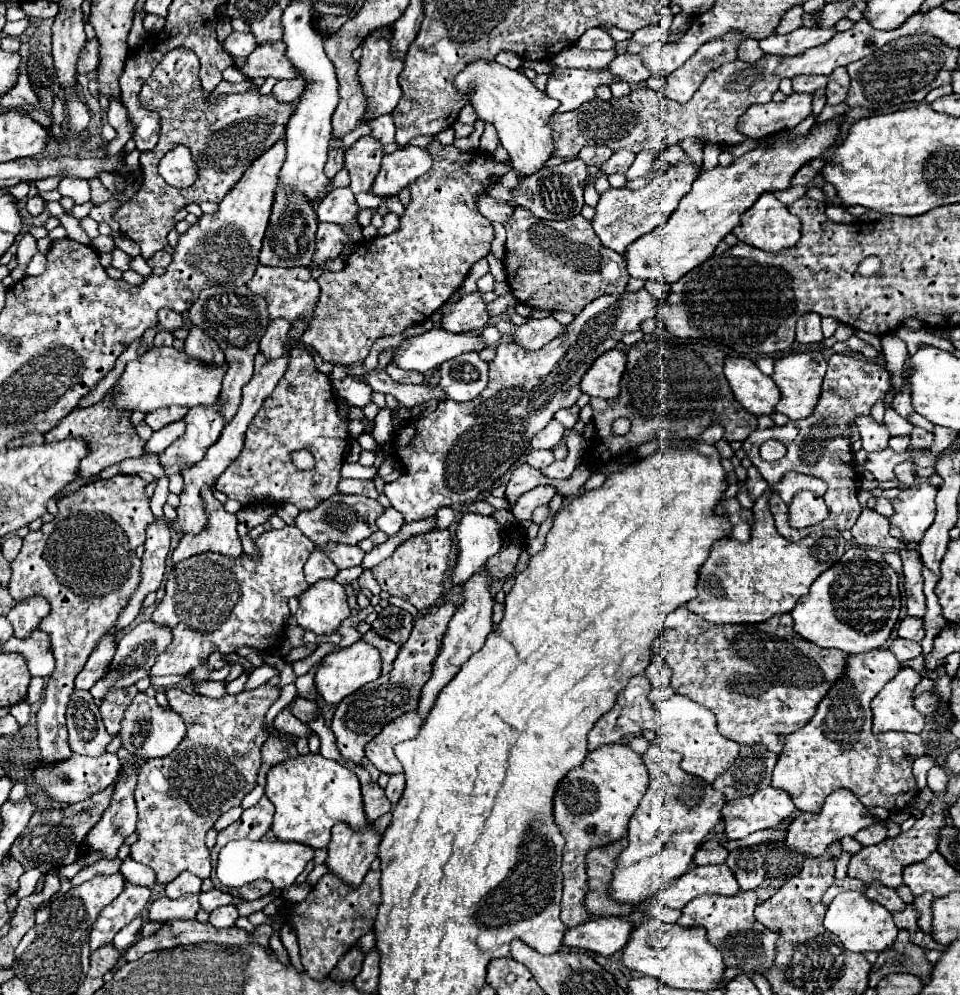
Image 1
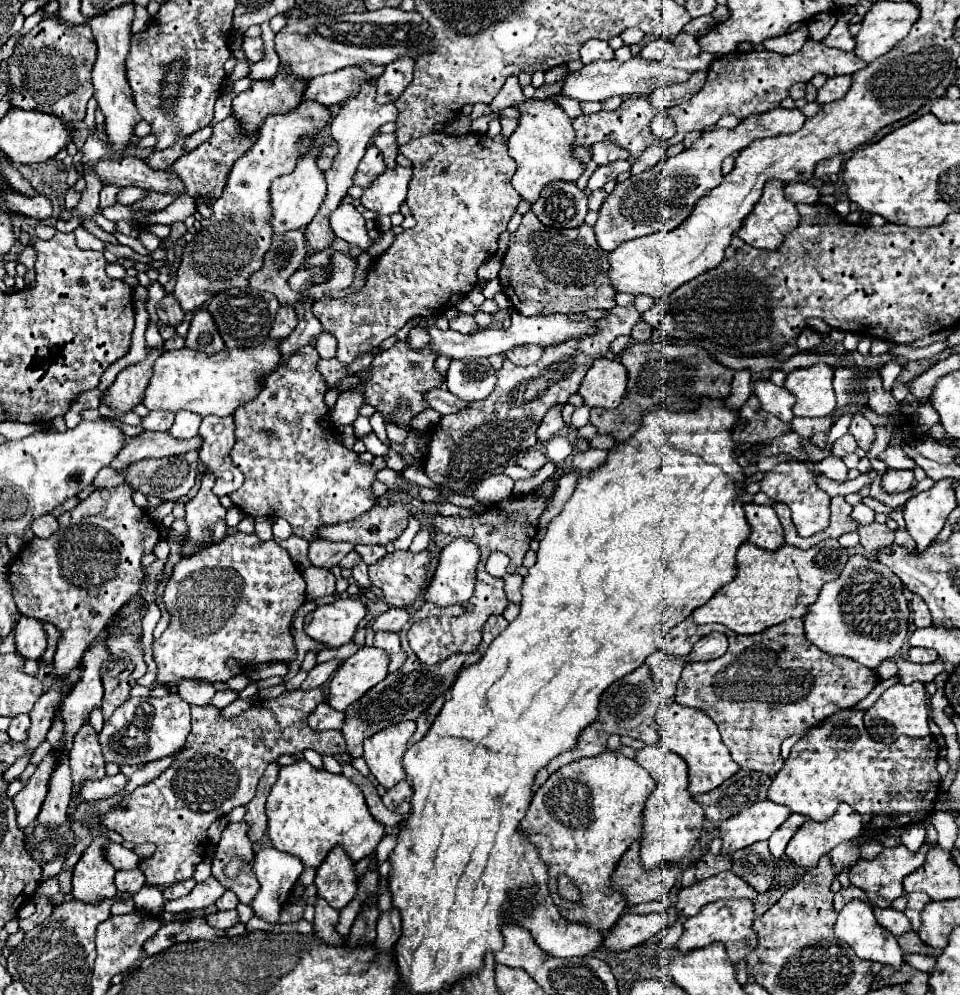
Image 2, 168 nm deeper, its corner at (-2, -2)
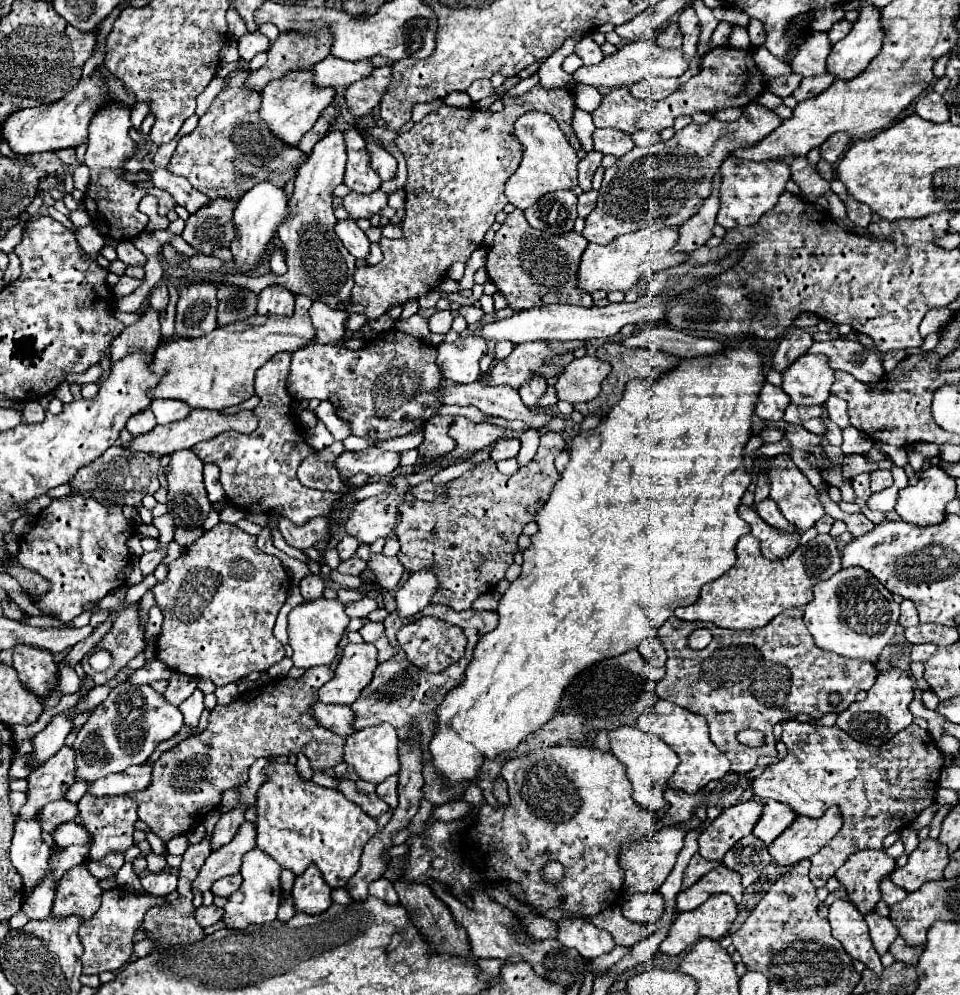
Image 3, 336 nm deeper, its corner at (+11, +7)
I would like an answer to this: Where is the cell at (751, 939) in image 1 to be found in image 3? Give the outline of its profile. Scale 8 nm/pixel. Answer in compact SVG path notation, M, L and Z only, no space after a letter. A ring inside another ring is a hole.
M713 894L699 908L677 914L667 938L661 942L661 952L681 954L703 936L719 940L729 932L735 918L737 906L733 898L727 894Z

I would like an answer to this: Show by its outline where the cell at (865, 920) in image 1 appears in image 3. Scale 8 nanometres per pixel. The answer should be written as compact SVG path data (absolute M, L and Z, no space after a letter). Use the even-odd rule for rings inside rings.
M835 900L829 906L829 922L833 936L843 944L849 956L863 962L875 974L881 974L883 964L873 948L863 914L849 900Z

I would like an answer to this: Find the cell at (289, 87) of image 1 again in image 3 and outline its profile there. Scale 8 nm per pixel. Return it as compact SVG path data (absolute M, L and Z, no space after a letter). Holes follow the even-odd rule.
M327 56L325 60L317 62L313 68L315 74L315 86L319 88L347 88L357 80L363 80L371 74L373 64L371 60L359 60L359 62L349 62L341 60L335 56Z

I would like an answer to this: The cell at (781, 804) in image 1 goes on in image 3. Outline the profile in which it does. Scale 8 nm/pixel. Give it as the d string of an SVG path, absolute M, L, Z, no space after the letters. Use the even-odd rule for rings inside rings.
M757 800L739 802L725 808L699 836L699 854L709 860L721 862L723 854L739 842L743 836L751 834L755 824L763 814L763 804Z

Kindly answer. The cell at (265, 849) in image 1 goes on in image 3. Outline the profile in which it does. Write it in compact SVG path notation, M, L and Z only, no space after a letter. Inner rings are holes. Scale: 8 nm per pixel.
M257 846L253 850L249 850L243 856L243 864L241 864L241 876L243 876L243 884L241 888L231 894L227 898L225 904L225 914L223 914L223 922L227 924L227 928L245 928L247 924L265 924L265 922L273 922L277 916L277 908L279 908L279 898L281 898L281 884L279 884L279 876L281 876L281 866L263 850L259 850Z

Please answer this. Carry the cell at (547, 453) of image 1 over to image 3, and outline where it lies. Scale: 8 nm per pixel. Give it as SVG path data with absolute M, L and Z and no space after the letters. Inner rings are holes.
M503 438L499 440L493 450L491 450L491 458L493 462L499 462L499 460L509 460L509 458L517 458L521 450L521 442L519 438Z

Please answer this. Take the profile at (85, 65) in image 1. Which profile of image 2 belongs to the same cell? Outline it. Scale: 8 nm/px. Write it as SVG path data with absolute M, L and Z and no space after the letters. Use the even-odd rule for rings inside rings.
M44 17L32 31L18 37L14 55L8 59L6 75L12 87L10 107L38 109L42 113L56 115L64 121L82 121L86 115L86 103L94 93L92 81L90 81L90 71L92 71L94 61L96 61L96 43L94 43L94 35L88 23L70 25L70 23L60 21L60 17Z

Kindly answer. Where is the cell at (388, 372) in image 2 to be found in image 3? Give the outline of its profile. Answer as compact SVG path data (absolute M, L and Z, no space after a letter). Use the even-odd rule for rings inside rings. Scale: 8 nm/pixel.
M399 330L385 332L359 350L349 350L345 344L309 344L293 352L287 390L293 398L307 400L327 400L335 394L341 404L337 414L353 424L355 436L375 434L375 442L387 440L409 434L441 406L435 390L443 376L435 364L435 354L435 346Z

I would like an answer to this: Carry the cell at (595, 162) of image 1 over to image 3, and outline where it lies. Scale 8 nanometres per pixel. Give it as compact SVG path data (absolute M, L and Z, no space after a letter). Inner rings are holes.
M603 128L603 130L595 130L593 134L593 148L597 152L603 152L603 154L613 154L617 158L625 156L631 148L633 148L633 140L619 132L619 130L613 130L613 128Z

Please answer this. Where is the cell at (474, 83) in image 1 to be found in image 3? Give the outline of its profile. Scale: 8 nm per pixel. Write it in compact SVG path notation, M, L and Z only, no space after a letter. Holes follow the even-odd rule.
M537 110L525 112L515 122L513 136L523 146L523 160L515 170L515 174L505 184L505 196L513 206L527 210L529 206L533 206L535 200L539 200L539 196L551 190L563 190L563 188L571 190L577 184L577 164L579 164L577 152L571 148L561 126L551 114Z

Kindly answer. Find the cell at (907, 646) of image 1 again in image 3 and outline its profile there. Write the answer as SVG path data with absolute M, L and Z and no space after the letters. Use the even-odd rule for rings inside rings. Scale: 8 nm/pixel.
M913 644L911 646L911 660L913 662L927 662L935 654L937 646L933 644Z

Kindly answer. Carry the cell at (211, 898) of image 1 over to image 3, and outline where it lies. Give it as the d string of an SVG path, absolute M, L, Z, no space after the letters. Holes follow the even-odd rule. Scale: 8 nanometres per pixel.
M241 874L225 876L225 878L219 878L219 880L211 886L211 892L213 892L213 896L229 898L229 896L239 888L239 886L241 886Z

